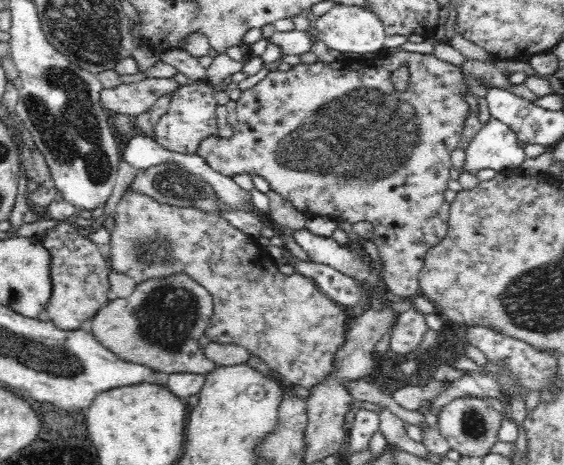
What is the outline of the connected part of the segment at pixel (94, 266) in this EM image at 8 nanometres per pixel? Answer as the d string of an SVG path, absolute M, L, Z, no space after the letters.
M64 219L48 234L36 238L42 243L42 247L51 255L52 294L46 306L48 318L63 331L74 331L80 328L80 324L93 316L108 303L106 294L110 291L108 273L111 264L108 258L101 254L101 250L94 241L89 239L93 228L83 224L78 219Z

